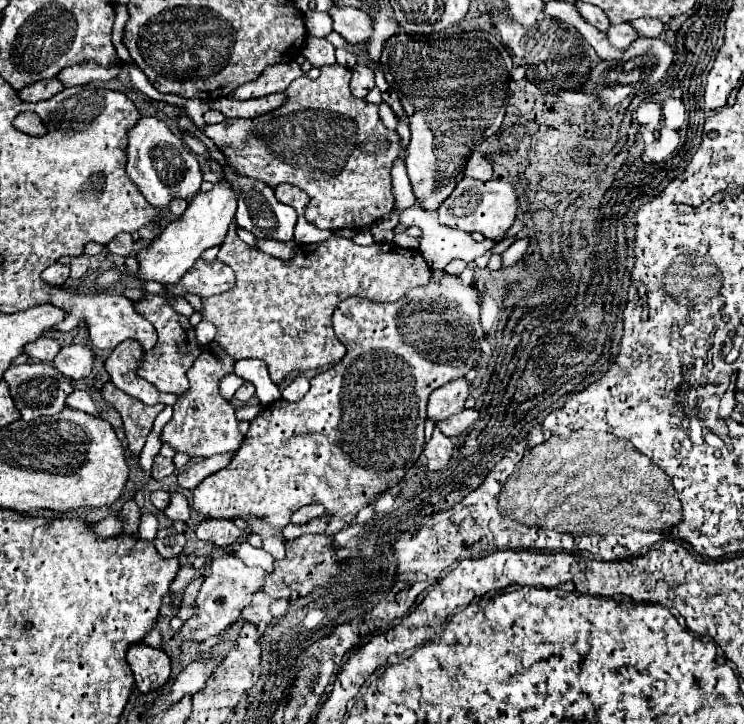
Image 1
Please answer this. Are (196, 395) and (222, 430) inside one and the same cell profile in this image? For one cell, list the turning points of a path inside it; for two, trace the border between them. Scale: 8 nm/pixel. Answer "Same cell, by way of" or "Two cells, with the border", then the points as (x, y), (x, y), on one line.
Same cell, by way of (221, 420)

